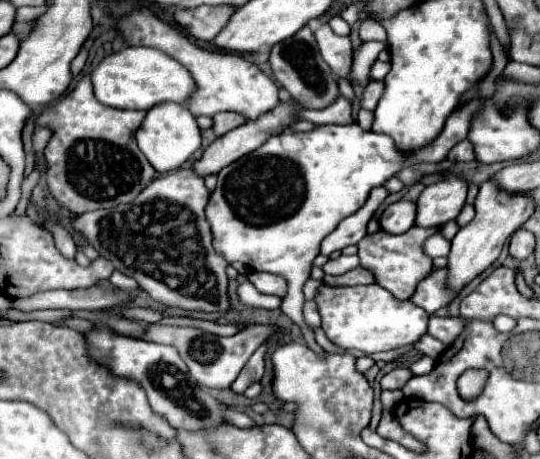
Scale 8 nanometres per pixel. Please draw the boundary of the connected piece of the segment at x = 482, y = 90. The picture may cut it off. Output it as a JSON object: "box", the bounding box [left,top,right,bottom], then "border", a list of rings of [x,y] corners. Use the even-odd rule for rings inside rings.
{"box":[206,26,508,356],"border":[[[492,26],[488,31],[493,55],[488,78],[478,84],[474,98],[448,116],[442,132],[428,146],[404,152],[398,150],[390,136],[364,132],[356,122],[346,126],[326,124],[300,134],[294,134],[294,130],[288,128],[284,136],[294,136],[292,146],[286,146],[282,136],[272,136],[250,156],[242,156],[218,172],[216,190],[206,206],[206,218],[214,234],[214,248],[224,254],[228,262],[242,262],[252,270],[280,274],[288,280],[288,294],[282,300],[280,310],[298,324],[308,347],[319,356],[324,350],[304,323],[302,286],[310,278],[314,258],[320,254],[320,242],[366,202],[372,188],[382,186],[388,178],[418,162],[442,162],[448,150],[468,136],[474,116],[482,104],[496,94],[496,78],[508,62]]]}

